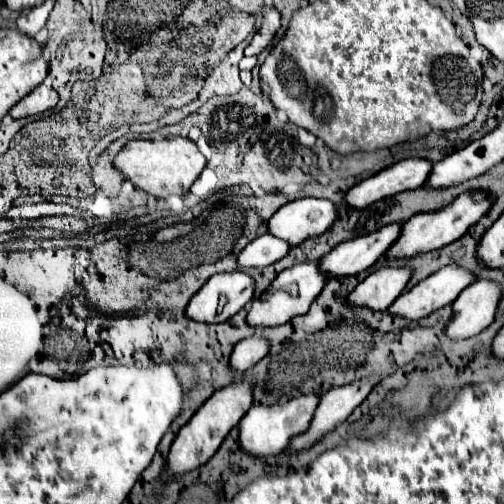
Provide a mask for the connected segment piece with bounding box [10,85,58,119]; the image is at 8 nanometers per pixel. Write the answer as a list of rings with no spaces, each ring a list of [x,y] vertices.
[[[38,85],[30,95],[26,95],[18,105],[10,109],[10,115],[14,119],[22,119],[28,115],[40,115],[52,109],[56,103],[58,103],[58,93],[46,85]]]

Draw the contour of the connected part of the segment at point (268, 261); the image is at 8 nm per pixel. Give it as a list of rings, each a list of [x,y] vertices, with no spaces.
[[[264,233],[262,237],[250,241],[244,251],[238,257],[240,269],[248,269],[248,267],[268,267],[276,261],[280,261],[282,257],[286,257],[290,251],[290,245],[282,239],[278,239],[276,235]]]

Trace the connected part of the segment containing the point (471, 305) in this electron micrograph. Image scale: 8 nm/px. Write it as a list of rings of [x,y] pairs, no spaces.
[[[478,279],[452,303],[454,315],[446,327],[450,339],[468,339],[492,325],[502,289],[492,279]]]

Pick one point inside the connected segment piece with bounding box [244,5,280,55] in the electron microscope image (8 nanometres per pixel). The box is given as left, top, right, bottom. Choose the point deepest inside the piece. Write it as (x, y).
(270, 17)

